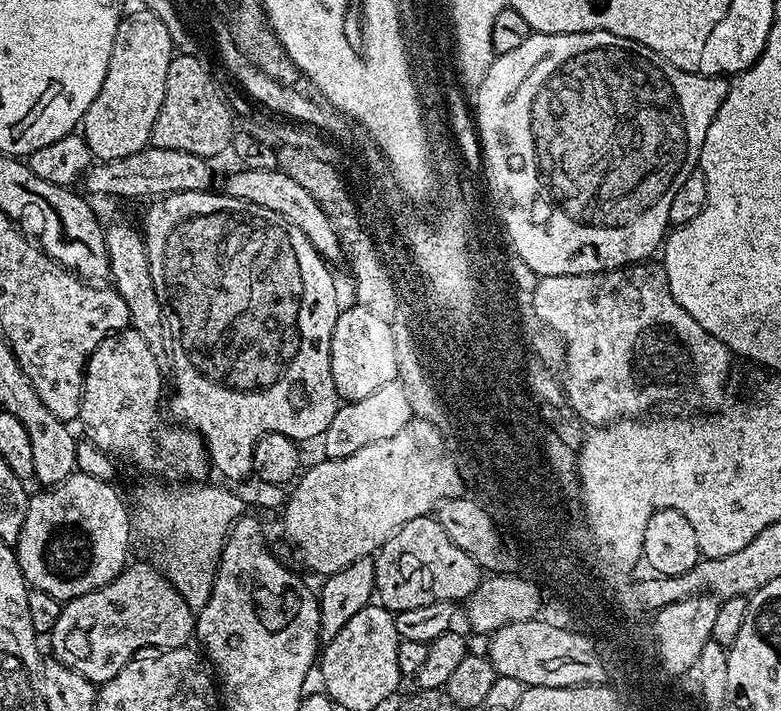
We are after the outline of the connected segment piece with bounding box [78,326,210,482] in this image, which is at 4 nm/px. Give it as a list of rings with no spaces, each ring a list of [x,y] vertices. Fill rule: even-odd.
[[[129,326],[122,332],[114,332],[112,335],[105,338],[95,350],[92,351],[92,357],[88,359],[88,366],[84,369],[84,397],[80,403],[80,414],[78,417],[79,423],[84,423],[83,435],[87,439],[92,440],[97,444],[103,452],[111,454],[113,457],[129,456],[138,467],[144,472],[153,472],[153,477],[163,478],[168,480],[188,480],[184,482],[200,482],[204,479],[203,476],[210,472],[210,461],[208,459],[208,450],[204,447],[204,440],[197,432],[192,431],[191,428],[183,426],[173,426],[171,423],[163,424],[160,421],[160,408],[162,412],[162,400],[160,404],[160,391],[164,388],[164,380],[162,377],[162,370],[158,366],[158,362],[154,358],[154,354],[150,354],[150,346],[146,346],[146,338],[142,338],[142,334],[138,334],[135,328]]]

